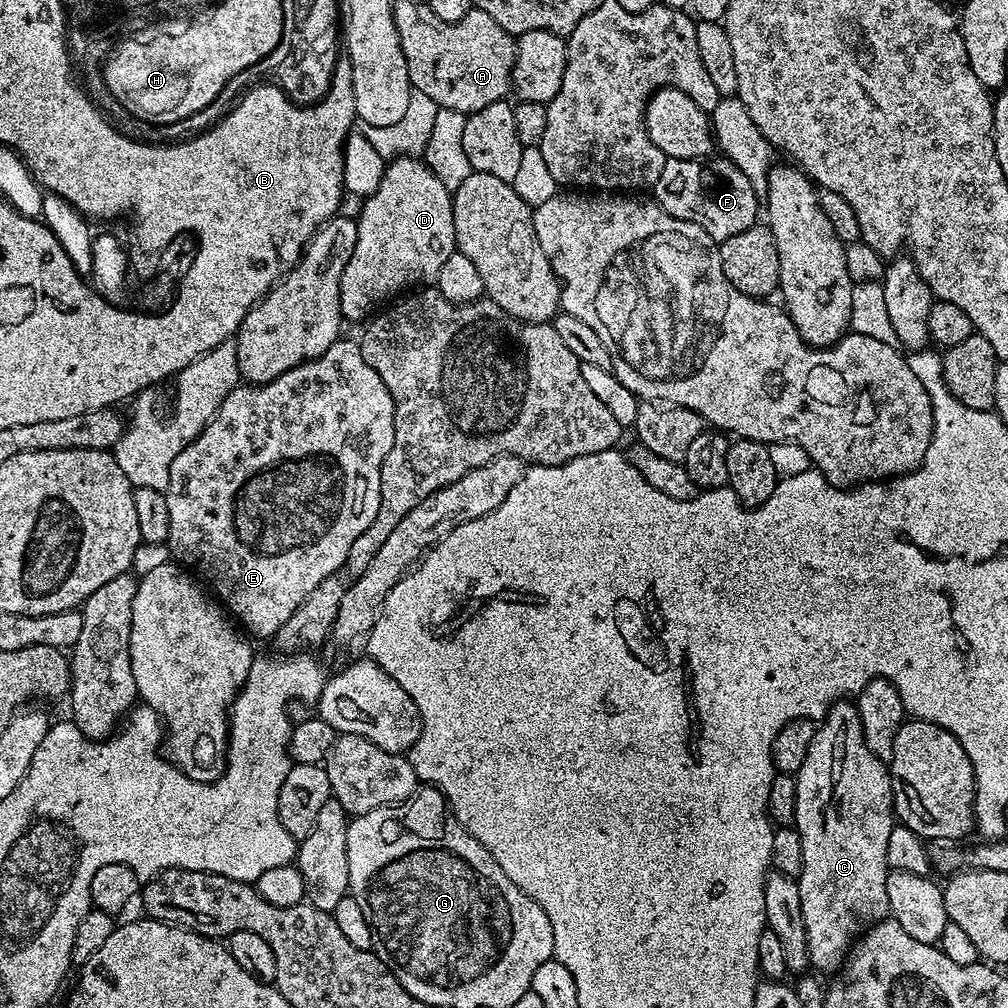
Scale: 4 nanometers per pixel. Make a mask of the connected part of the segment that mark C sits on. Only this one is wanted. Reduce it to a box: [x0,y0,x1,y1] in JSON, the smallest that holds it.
[771,698,894,973]

